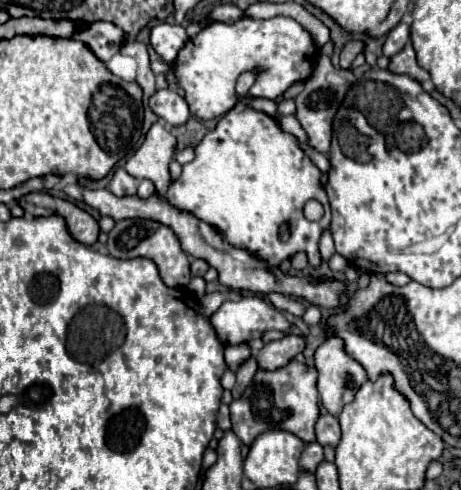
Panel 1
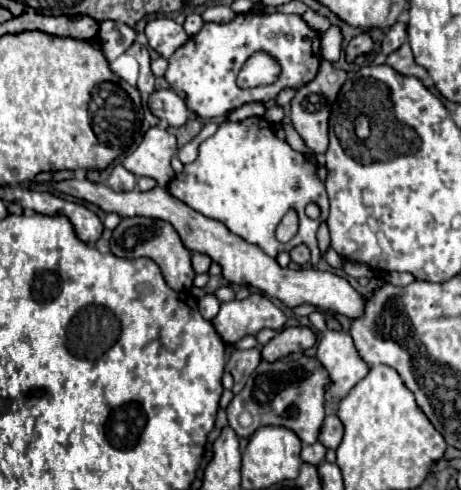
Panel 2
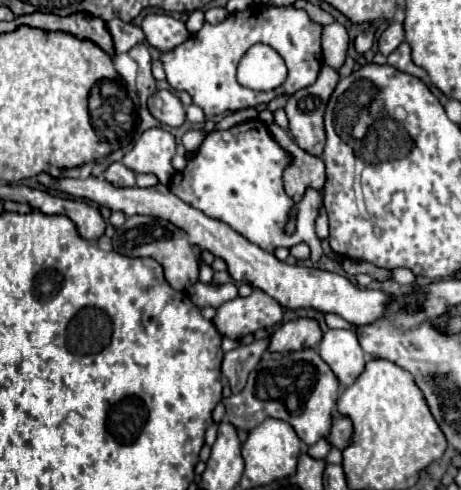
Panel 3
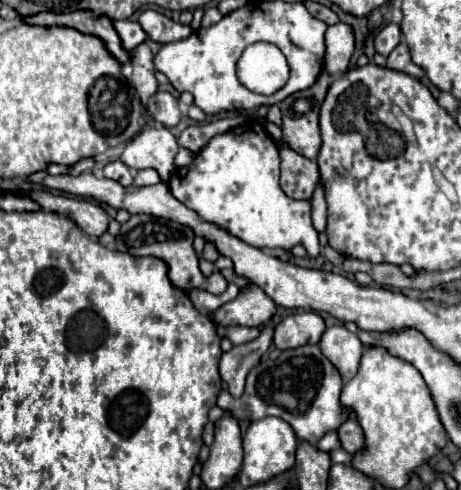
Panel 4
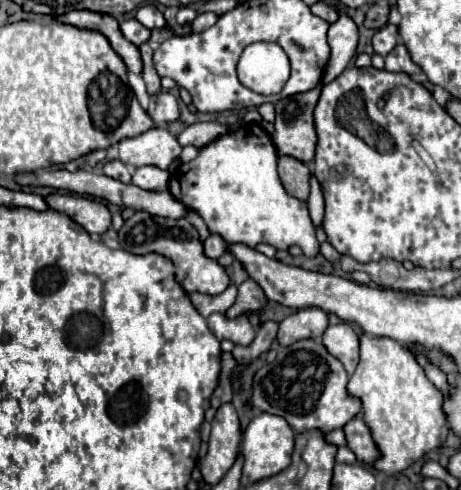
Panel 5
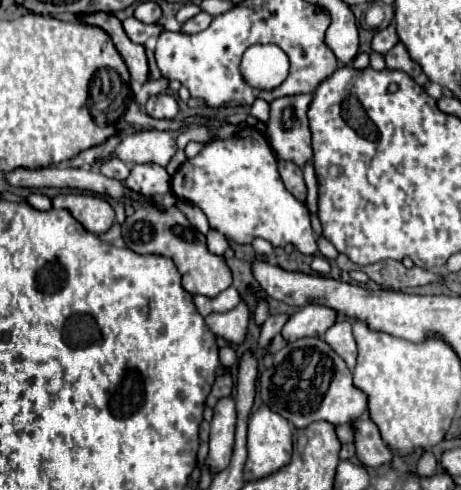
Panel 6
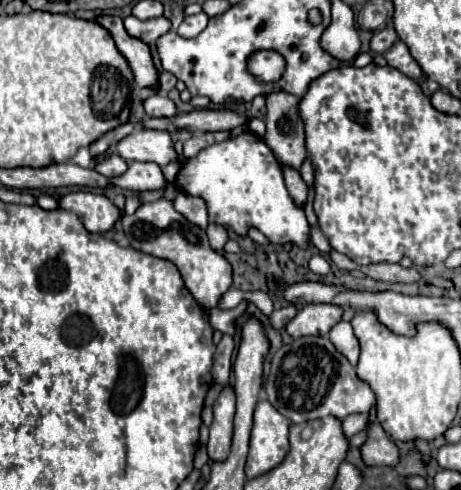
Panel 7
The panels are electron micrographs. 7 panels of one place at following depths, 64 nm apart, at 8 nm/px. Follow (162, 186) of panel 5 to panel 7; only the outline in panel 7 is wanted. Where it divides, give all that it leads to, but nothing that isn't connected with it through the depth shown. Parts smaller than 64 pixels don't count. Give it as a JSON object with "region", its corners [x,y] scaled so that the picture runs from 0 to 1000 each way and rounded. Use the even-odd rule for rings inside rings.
{"region":[[[282,331],[273,355],[243,363],[239,371],[247,380],[260,380],[265,388],[282,388],[282,392],[338,388],[360,376],[347,339],[330,335],[330,331]]]}

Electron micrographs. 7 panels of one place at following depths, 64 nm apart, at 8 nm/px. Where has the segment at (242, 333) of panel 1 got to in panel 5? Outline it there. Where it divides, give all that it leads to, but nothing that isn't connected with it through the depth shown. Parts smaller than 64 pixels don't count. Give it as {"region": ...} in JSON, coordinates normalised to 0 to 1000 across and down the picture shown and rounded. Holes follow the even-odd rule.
{"region":[[[534,571],[516,584],[516,612],[512,620],[490,637],[490,645],[512,649],[521,641],[538,641],[542,633],[564,637],[577,624],[577,604],[568,588],[551,571]]]}

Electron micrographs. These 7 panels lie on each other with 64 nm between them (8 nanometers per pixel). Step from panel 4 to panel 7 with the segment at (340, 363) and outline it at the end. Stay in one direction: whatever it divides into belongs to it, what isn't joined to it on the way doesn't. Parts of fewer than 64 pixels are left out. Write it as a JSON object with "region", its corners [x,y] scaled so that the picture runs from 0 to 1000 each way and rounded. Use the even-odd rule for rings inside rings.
{"region":[[[733,657],[720,673],[716,673],[716,694],[720,702],[759,735],[764,747],[777,743],[777,727],[781,727],[781,702],[768,686],[768,673],[764,673],[764,661],[759,657]]]}

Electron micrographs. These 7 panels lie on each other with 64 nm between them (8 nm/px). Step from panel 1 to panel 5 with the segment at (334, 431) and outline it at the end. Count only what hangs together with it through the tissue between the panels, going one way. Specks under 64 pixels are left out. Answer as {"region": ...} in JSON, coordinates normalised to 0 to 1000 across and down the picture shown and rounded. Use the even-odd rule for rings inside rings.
{"region":[[[785,845],[768,849],[751,869],[746,869],[751,894],[755,894],[755,910],[764,914],[764,922],[772,927],[772,935],[785,947],[811,947],[829,927],[816,914],[816,902],[807,898],[807,882],[803,873],[790,865]]]}

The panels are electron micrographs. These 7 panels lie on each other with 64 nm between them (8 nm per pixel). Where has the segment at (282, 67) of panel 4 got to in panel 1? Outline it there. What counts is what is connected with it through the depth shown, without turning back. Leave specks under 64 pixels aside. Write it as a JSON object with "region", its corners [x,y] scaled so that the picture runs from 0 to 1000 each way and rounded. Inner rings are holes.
{"region":[[[555,143],[547,147],[529,147],[521,151],[516,167],[512,167],[512,188],[521,192],[521,208],[477,241],[477,249],[469,253],[464,265],[456,265],[438,290],[425,298],[425,322],[408,335],[399,335],[399,347],[390,355],[386,367],[377,367],[364,380],[360,404],[369,408],[373,420],[390,424],[390,429],[408,429],[416,433],[425,445],[469,461],[490,490],[503,502],[516,506],[534,506],[547,518],[573,527],[577,535],[586,535],[590,543],[607,543],[607,535],[616,527],[629,527],[642,514],[664,514],[672,543],[690,547],[694,543],[694,514],[690,514],[690,490],[698,469],[711,465],[716,457],[716,416],[711,416],[711,400],[707,388],[694,371],[698,351],[677,335],[677,327],[651,306],[646,286],[616,269],[607,261],[607,253],[568,229],[542,224],[538,220],[538,184],[547,178],[560,155]],[[668,408],[690,408],[703,420],[703,441],[690,453],[672,453],[659,445],[655,424]],[[612,453],[629,453],[633,457],[633,482],[620,494],[603,490],[603,461]]]}

